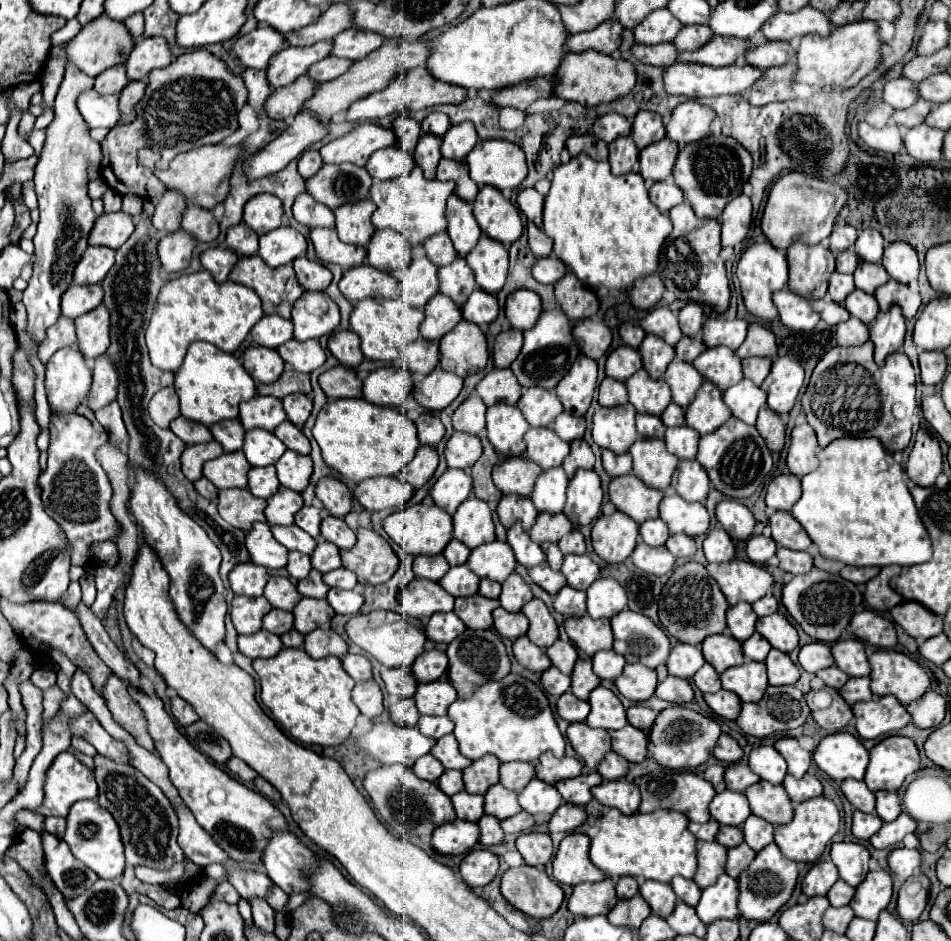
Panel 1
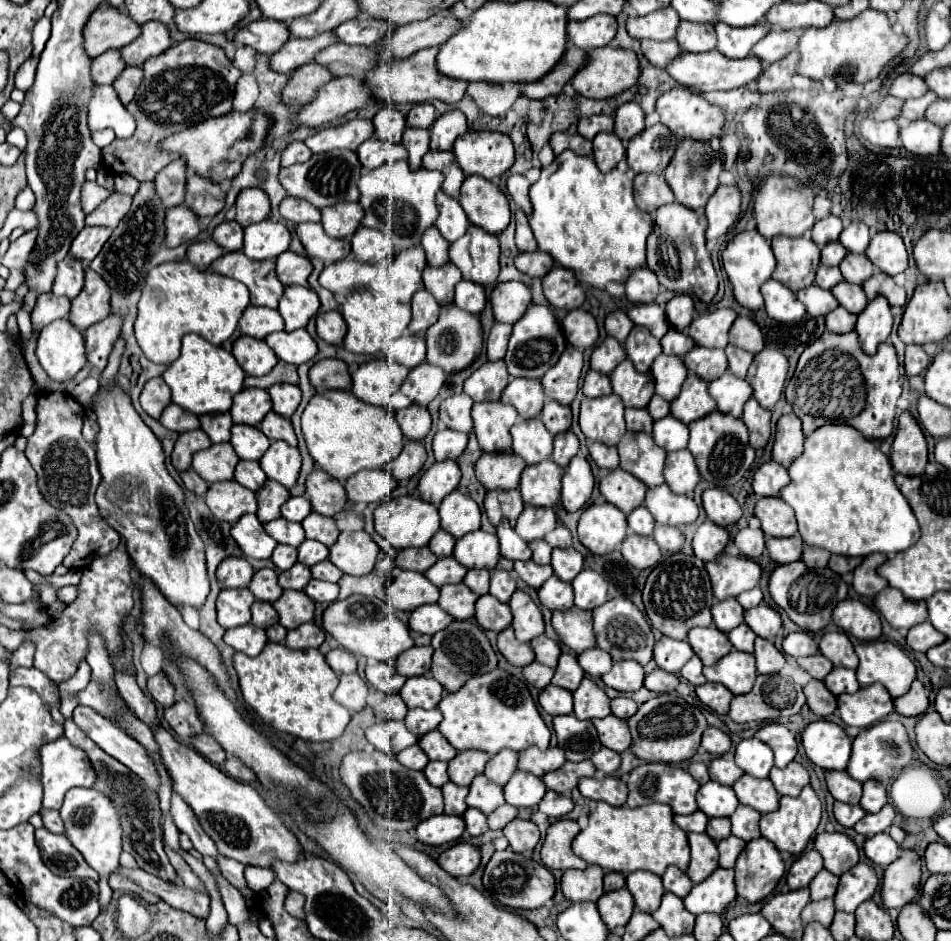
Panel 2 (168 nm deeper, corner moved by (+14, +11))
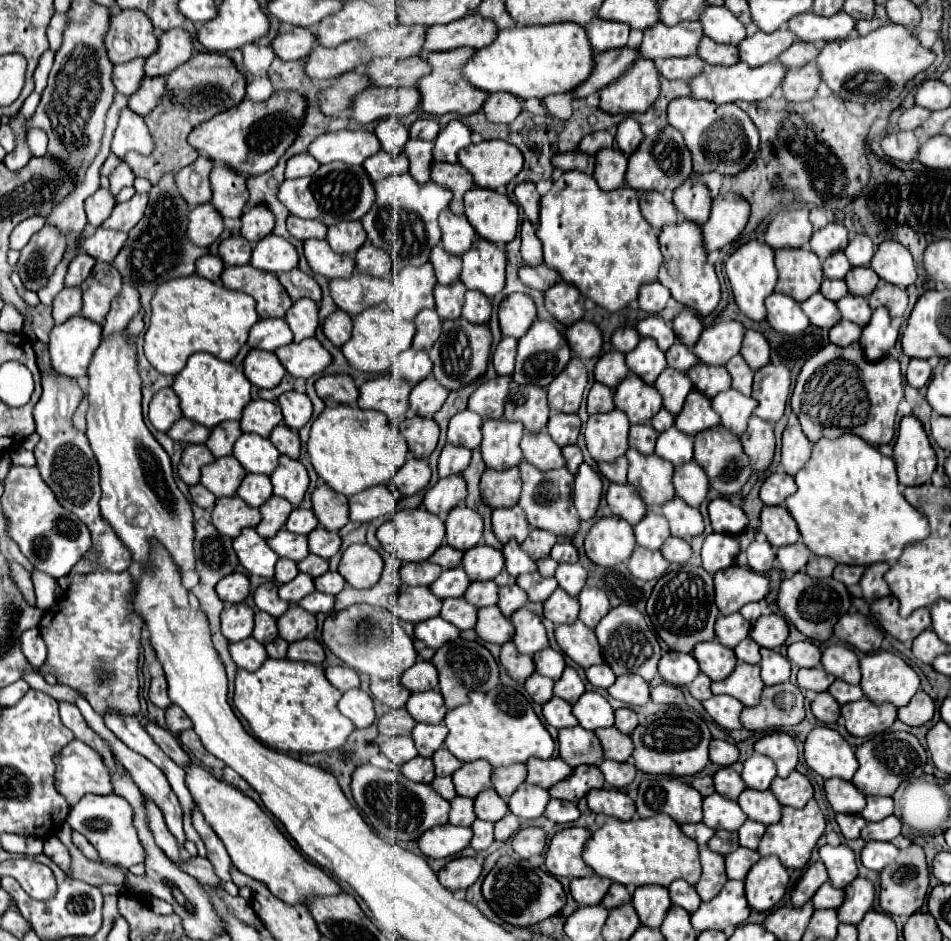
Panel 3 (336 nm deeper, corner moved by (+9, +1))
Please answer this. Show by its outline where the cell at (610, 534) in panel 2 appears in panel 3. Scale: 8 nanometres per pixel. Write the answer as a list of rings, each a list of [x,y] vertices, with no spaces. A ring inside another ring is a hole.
[[[617,517],[599,519],[585,537],[587,557],[601,567],[615,567],[629,559],[635,549],[633,527]]]

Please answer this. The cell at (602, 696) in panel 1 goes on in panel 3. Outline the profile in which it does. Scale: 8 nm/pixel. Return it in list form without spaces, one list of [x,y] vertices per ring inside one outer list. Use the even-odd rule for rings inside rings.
[[[597,691],[583,693],[581,699],[573,705],[573,715],[577,717],[579,725],[589,729],[589,731],[613,727],[613,721],[615,721],[611,705]]]

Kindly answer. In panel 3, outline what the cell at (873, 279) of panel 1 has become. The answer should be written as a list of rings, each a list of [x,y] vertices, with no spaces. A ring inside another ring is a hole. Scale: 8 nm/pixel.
[[[853,267],[849,271],[849,275],[845,277],[849,293],[851,295],[861,295],[861,297],[871,295],[877,287],[877,281],[879,281],[879,275],[869,267]]]

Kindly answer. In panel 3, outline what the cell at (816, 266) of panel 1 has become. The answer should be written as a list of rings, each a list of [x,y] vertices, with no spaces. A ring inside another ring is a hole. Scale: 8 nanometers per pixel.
[[[777,249],[775,265],[779,281],[775,291],[805,301],[820,291],[823,281],[822,263],[813,251],[807,249]]]

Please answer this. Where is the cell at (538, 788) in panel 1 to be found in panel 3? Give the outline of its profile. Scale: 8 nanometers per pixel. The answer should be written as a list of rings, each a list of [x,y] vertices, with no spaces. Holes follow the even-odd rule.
[[[529,783],[519,785],[519,789],[509,799],[509,811],[519,819],[537,819],[545,813],[545,805],[549,801],[549,793],[541,787],[533,787]]]

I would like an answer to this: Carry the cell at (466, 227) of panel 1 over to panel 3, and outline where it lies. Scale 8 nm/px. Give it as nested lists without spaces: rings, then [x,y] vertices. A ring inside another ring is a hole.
[[[445,209],[439,215],[439,227],[443,231],[441,247],[445,251],[449,251],[451,255],[459,257],[465,251],[469,251],[469,247],[473,245],[475,231],[473,231],[473,227],[469,225],[469,221],[465,217],[457,217],[449,209]]]

